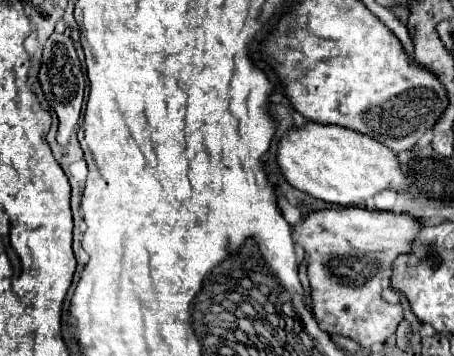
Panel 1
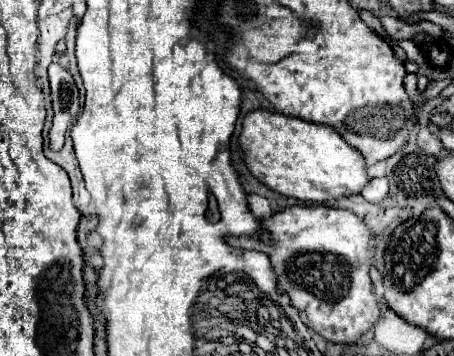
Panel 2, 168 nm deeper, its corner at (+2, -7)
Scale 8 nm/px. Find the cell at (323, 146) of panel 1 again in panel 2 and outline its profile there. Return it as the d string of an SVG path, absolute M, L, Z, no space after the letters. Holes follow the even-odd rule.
M258 108L244 116L238 140L242 160L254 178L274 192L302 202L322 204L340 196L358 194L370 180L360 152L350 148L336 130L322 124L310 124L300 118Z

